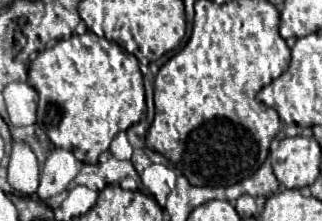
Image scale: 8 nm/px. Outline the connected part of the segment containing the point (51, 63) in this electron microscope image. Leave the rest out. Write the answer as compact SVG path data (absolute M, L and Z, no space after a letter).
M89 30L83 35L72 35L66 41L58 41L52 49L40 51L30 65L28 83L38 91L36 125L56 147L70 149L82 163L98 163L100 153L108 151L116 133L126 131L130 125L145 118L145 89L138 59L120 49L117 43L99 38Z

